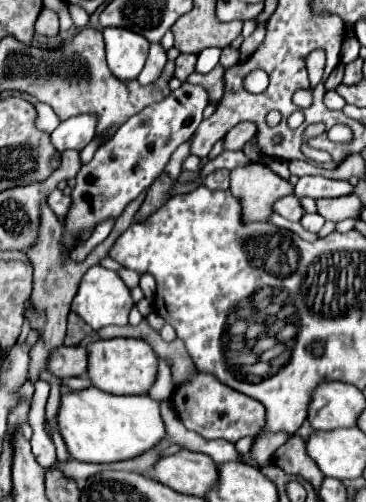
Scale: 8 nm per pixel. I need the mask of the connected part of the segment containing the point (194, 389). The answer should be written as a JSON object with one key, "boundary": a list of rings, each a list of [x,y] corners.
{"boundary":[[[195,371],[185,383],[175,387],[171,403],[179,421],[189,431],[203,435],[205,439],[225,439],[235,443],[245,435],[257,435],[261,427],[265,427],[265,407],[259,401],[245,397],[231,387],[225,387],[209,373]]]}

